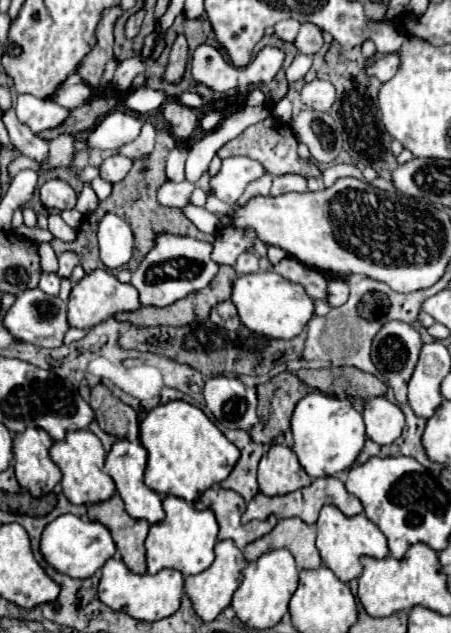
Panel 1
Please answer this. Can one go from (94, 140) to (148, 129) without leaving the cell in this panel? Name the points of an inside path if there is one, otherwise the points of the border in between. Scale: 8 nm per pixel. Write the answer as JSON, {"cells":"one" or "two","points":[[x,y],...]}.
{"cells":"two","points":[[115,152],[120,146],[128,144],[128,142],[132,142],[132,140],[138,137],[143,126],[143,120]]}

